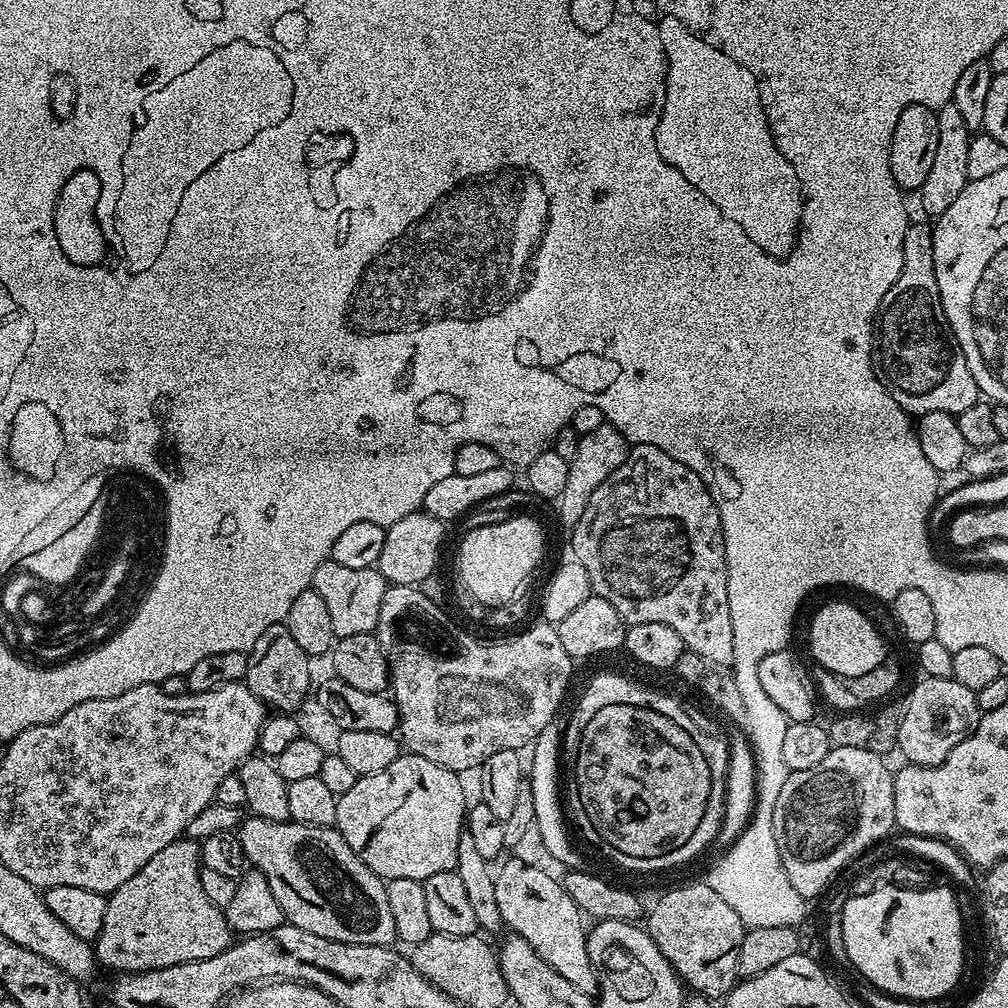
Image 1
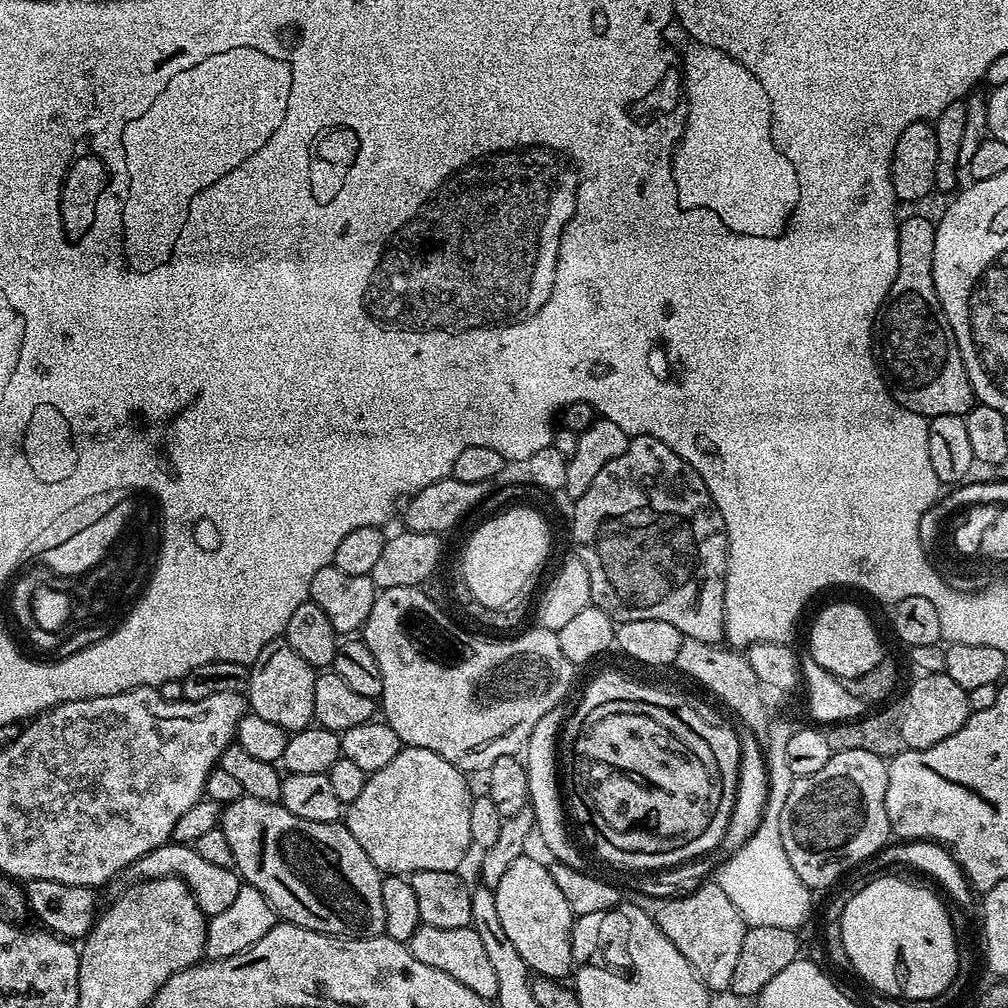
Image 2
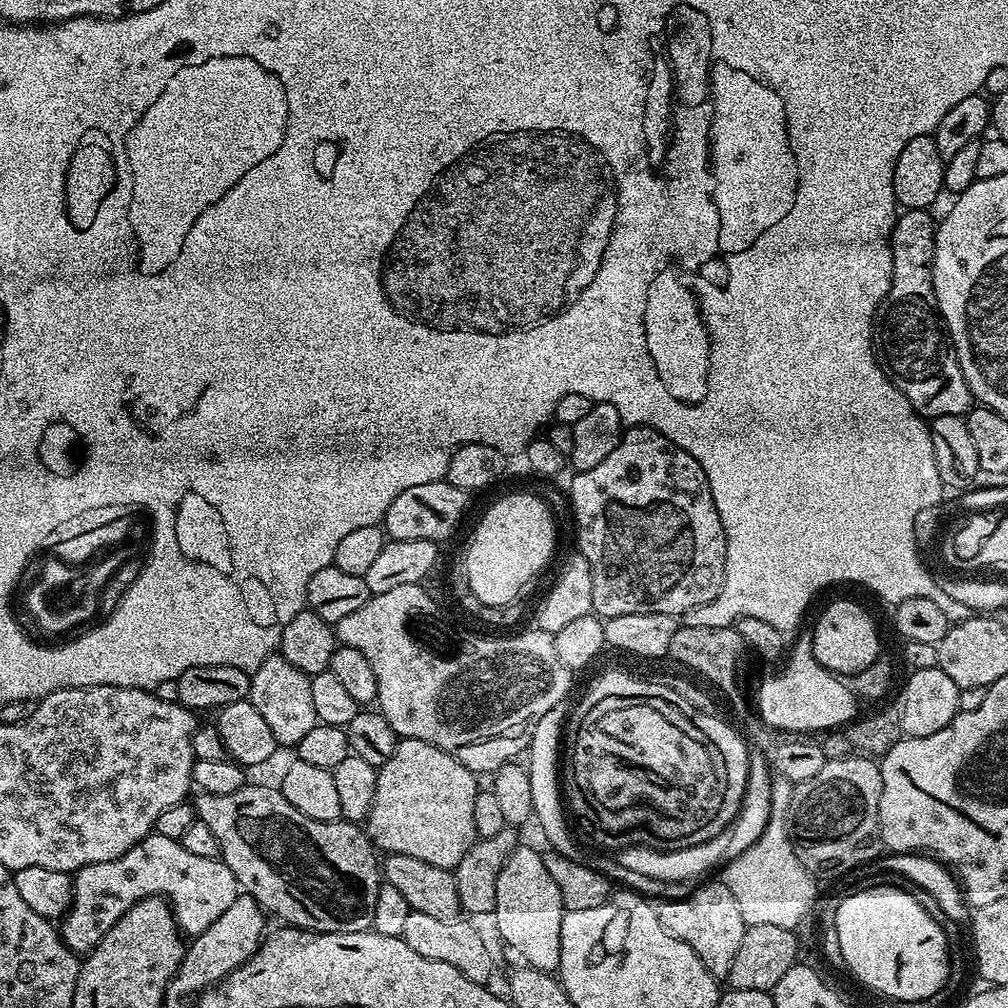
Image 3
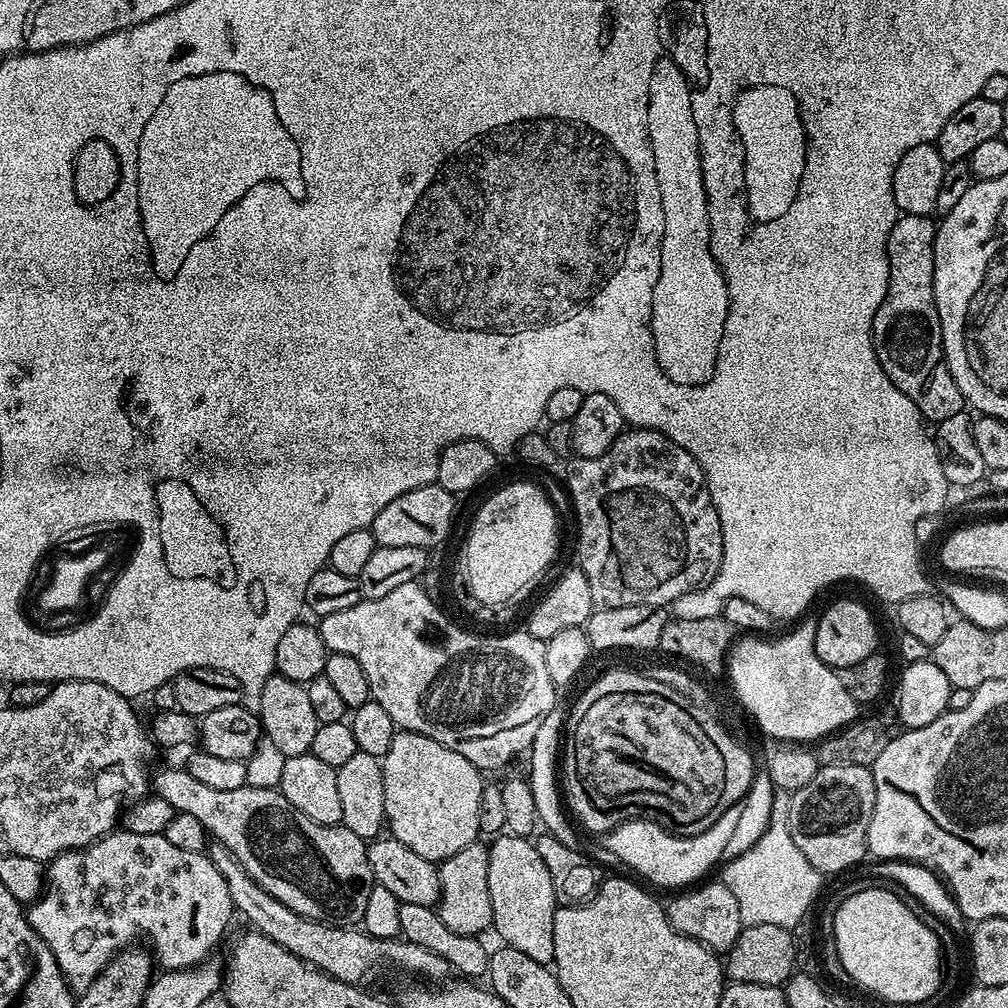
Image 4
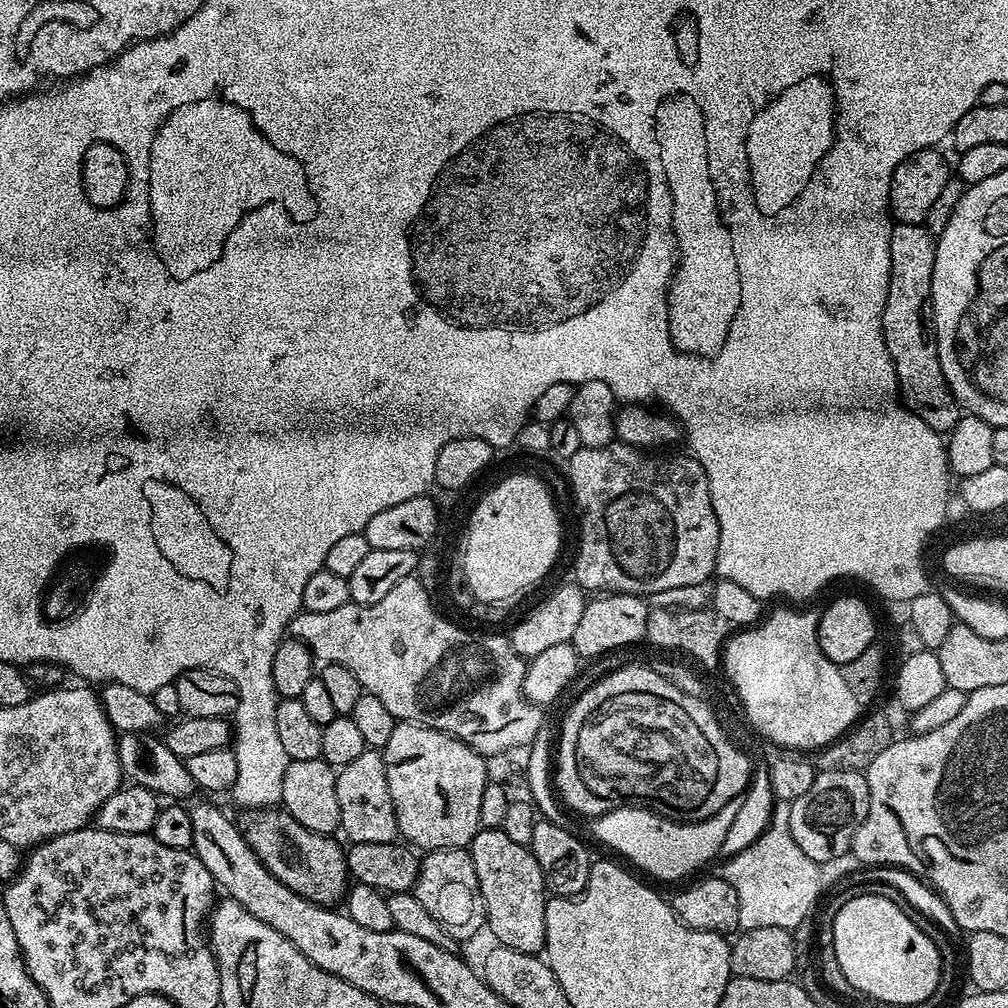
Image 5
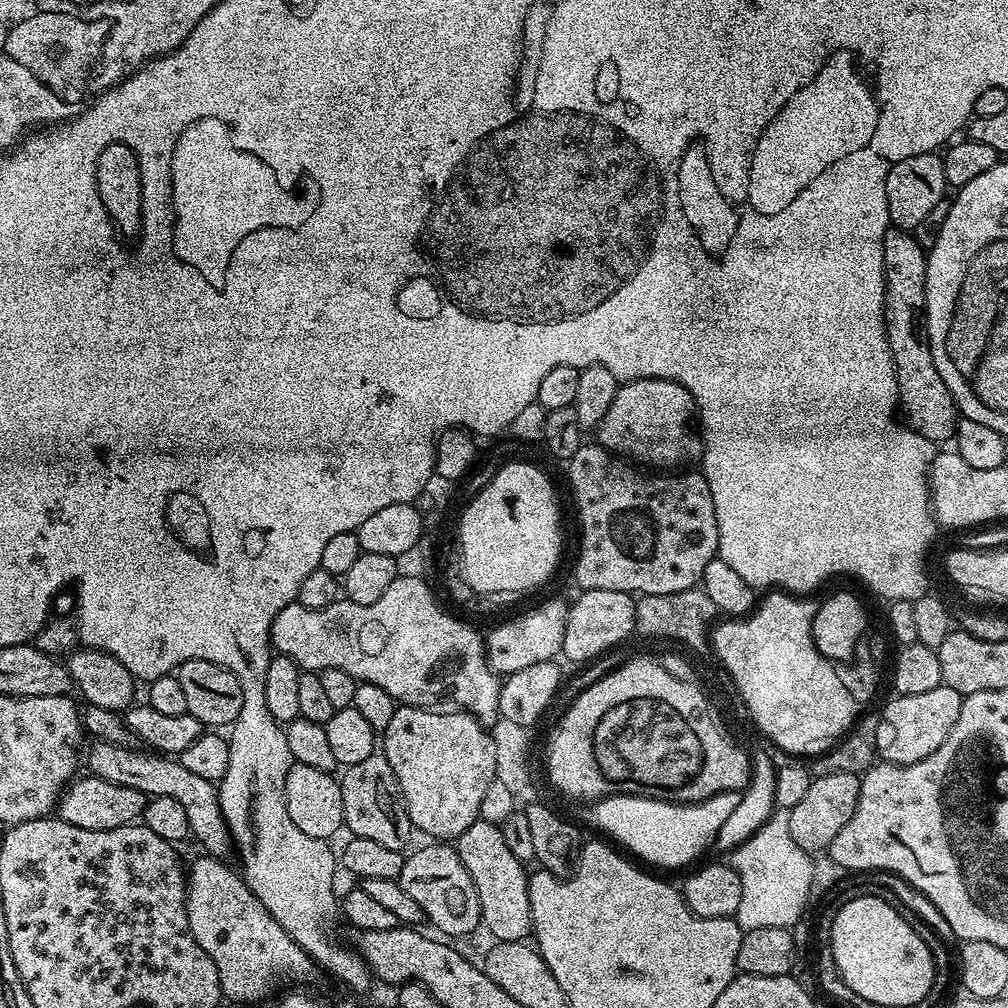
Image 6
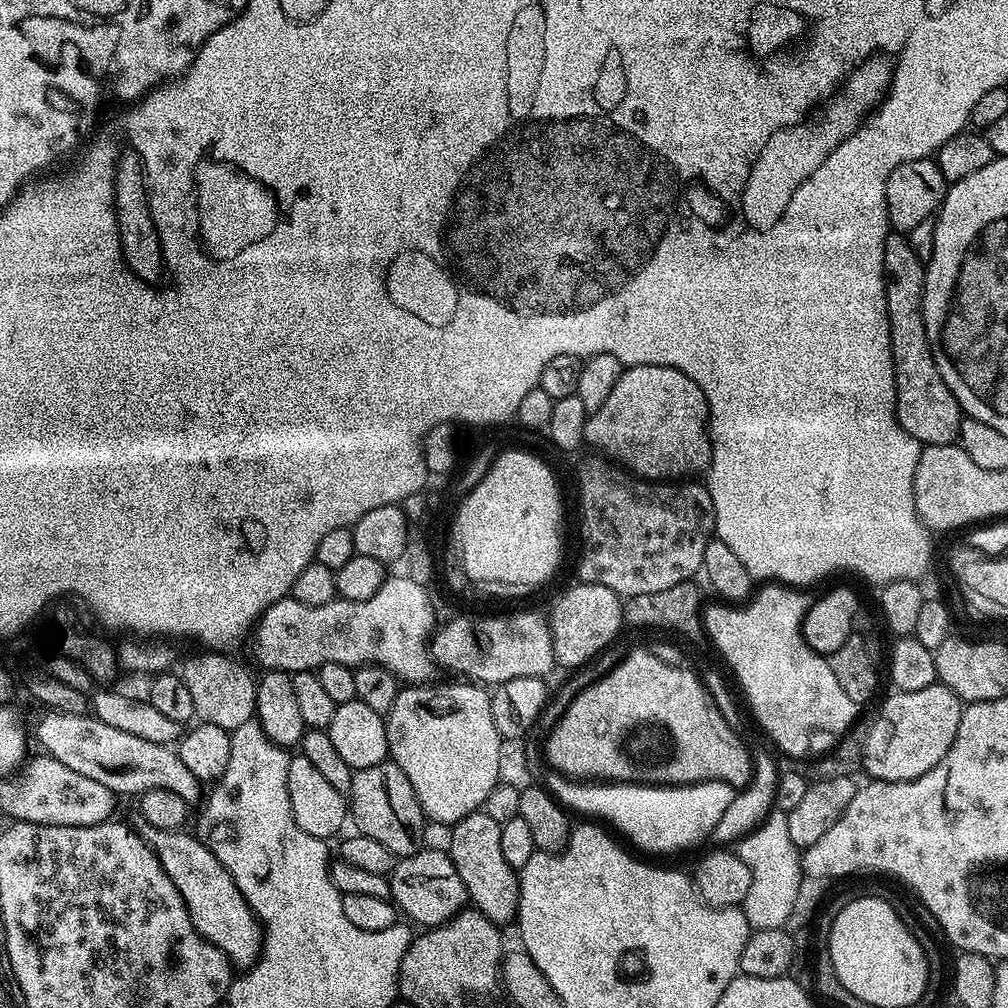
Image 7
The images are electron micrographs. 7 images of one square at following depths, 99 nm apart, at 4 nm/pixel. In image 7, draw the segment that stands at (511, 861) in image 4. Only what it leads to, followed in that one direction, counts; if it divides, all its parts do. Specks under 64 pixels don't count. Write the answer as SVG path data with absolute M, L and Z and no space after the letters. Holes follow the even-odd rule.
M483 810L472 812L451 825L452 837L448 840L446 851L466 886L471 907L497 926L505 926L517 919L520 910L520 877L517 869L511 868L502 854L500 826Z

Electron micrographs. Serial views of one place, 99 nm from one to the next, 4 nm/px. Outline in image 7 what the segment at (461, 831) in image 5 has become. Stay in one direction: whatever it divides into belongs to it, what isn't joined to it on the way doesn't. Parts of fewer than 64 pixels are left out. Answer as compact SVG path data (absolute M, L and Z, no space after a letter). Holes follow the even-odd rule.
M429 682L427 684L414 684L401 687L398 698L394 698L394 706L390 706L388 715L385 719L386 738L388 739L388 755L391 763L400 767L402 774L410 778L410 786L414 786L414 794L422 806L425 817L436 824L445 824L451 826L456 824L462 818L466 818L472 812L481 811L486 802L486 794L494 790L494 786L501 783L499 770L499 750L502 738L498 734L498 726L494 726L494 714L492 713L492 697L487 687L481 686L476 682L460 682L464 684L436 684Z

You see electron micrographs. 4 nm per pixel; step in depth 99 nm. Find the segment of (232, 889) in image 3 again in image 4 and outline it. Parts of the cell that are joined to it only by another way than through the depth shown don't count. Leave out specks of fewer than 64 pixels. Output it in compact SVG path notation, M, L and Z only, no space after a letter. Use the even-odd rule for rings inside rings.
M113 830L85 848L64 852L46 868L46 887L39 900L27 905L30 926L50 946L50 954L58 962L68 987L73 993L85 992L111 962L113 956L137 943L136 936L145 936L152 945L154 960L161 969L193 968L213 955L216 943L224 936L234 917L226 878L204 852L190 854L166 842L163 834L134 834Z

